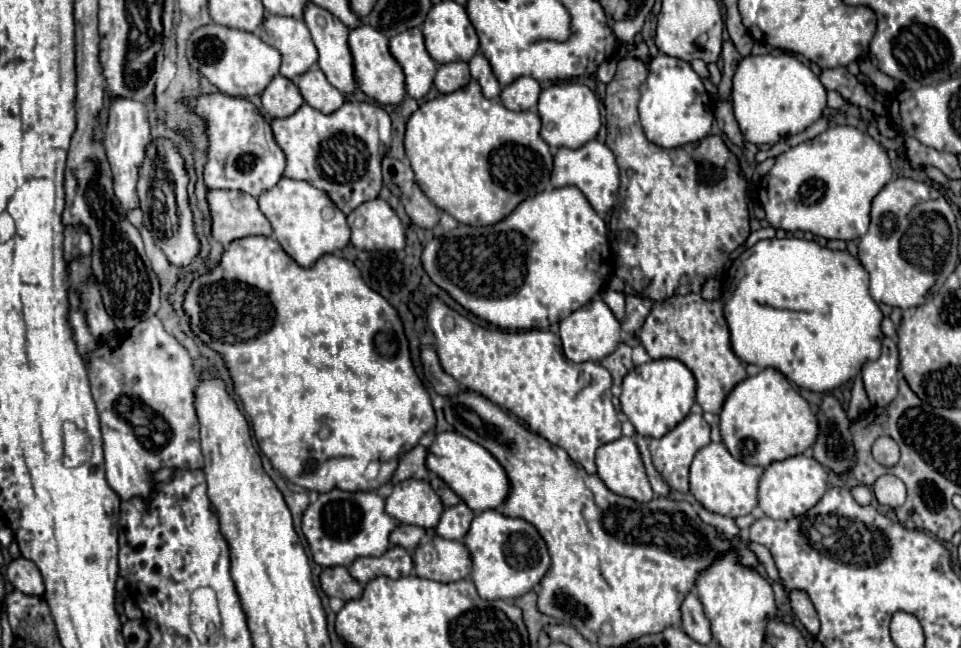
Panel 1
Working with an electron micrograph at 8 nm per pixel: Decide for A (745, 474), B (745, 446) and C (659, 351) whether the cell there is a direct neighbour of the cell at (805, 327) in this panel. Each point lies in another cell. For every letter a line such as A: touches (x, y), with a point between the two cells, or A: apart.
A: apart
B: touches (782, 374)
C: touches (730, 341)

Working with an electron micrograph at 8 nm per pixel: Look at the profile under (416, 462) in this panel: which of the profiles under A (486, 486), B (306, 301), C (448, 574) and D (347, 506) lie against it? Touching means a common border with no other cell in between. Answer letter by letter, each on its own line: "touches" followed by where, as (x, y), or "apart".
A: touches (425, 461)
B: touches (399, 460)
C: apart
D: apart

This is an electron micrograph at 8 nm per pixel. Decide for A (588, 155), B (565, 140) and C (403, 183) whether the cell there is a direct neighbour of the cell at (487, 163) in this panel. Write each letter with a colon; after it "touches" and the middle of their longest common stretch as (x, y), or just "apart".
A: touches (551, 170)
B: touches (540, 129)
C: touches (420, 187)

